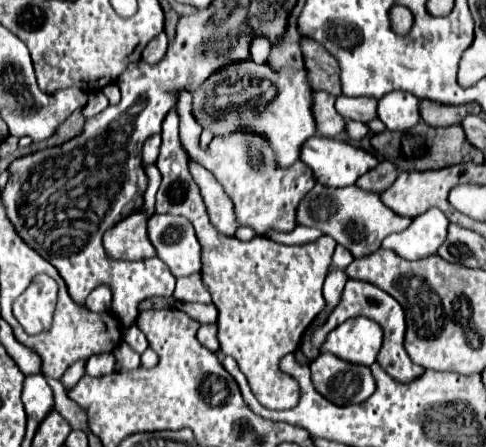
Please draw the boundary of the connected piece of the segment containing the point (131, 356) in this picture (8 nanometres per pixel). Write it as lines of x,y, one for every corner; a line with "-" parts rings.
121,342
115,354
115,370
135,370
140,366
140,355
133,351
125,342

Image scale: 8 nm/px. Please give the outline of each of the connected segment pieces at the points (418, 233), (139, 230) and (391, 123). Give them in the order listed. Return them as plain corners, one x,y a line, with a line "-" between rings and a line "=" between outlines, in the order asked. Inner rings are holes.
437,208
427,210
425,214
413,218
409,228
403,232
387,236
381,248
395,252
405,260
419,260
423,256
431,256
437,252
439,244
443,244
447,236
449,220
=
133,212
103,234
103,248
115,260
143,260
155,256
147,240
147,216
=
389,92
377,104
377,118
387,130
407,130
419,122
419,98
409,92

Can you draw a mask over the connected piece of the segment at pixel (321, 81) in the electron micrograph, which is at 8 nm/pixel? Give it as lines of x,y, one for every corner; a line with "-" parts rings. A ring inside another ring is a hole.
301,38
299,46
303,52
309,86
315,90
325,90
331,96
341,96
339,64
335,64
331,54
319,48
319,44
315,44
311,38

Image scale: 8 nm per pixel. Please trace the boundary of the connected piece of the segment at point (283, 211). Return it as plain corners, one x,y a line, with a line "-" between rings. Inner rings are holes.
179,92
175,96
175,110
179,114
181,142
187,148
189,156
195,156
217,182
223,186
225,194
231,198
235,208
235,220
239,226
249,226
257,236
265,236
269,230
291,232
295,224
295,208
299,200
315,186
311,170
303,162
295,162
291,168
275,168
273,150
267,148
267,142
261,136
251,136
245,132
235,132
225,138
213,138
209,150
203,154
199,148
201,128
191,116
191,96

